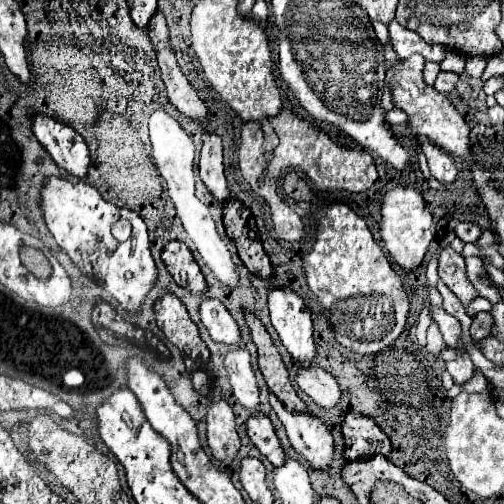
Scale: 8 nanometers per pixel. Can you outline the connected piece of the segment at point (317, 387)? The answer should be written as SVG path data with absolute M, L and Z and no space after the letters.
M315 364L311 368L299 370L297 384L305 394L313 398L313 402L317 402L323 408L333 408L341 402L341 388L337 380Z

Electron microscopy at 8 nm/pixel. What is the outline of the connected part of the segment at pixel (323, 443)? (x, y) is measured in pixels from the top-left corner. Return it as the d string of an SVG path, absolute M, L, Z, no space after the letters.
M271 394L271 408L277 412L277 418L283 422L287 438L291 446L297 450L297 454L301 454L311 468L329 470L335 452L331 430L315 416L287 412L273 394Z

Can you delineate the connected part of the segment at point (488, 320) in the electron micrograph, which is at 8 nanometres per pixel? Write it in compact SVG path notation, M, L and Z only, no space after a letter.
M479 312L475 318L473 318L473 324L471 324L471 336L475 342L479 342L481 338L485 338L493 328L493 316L489 312Z

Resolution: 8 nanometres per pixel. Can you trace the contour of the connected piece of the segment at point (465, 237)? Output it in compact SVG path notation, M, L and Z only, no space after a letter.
M467 220L467 222L459 222L457 228L455 228L455 234L463 240L463 242L475 242L481 234L481 228L477 222L473 220Z

